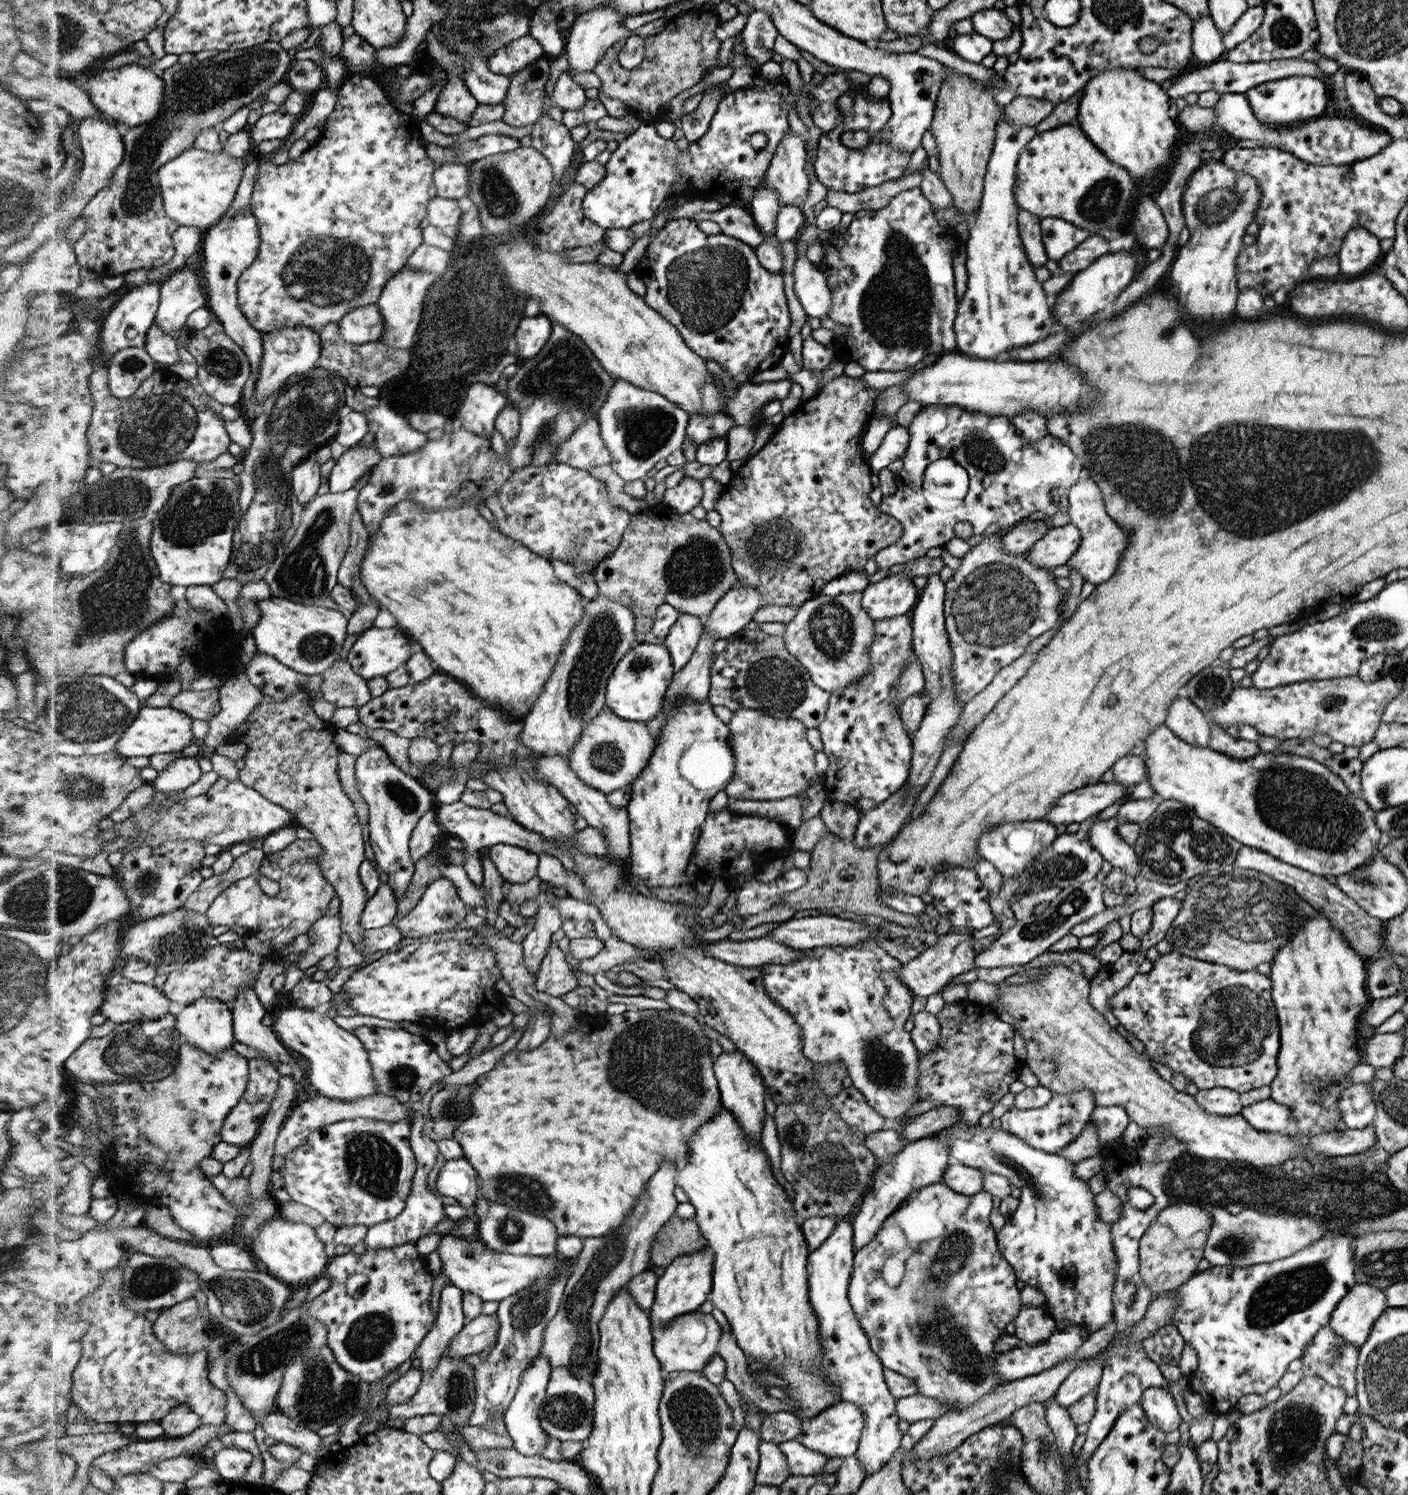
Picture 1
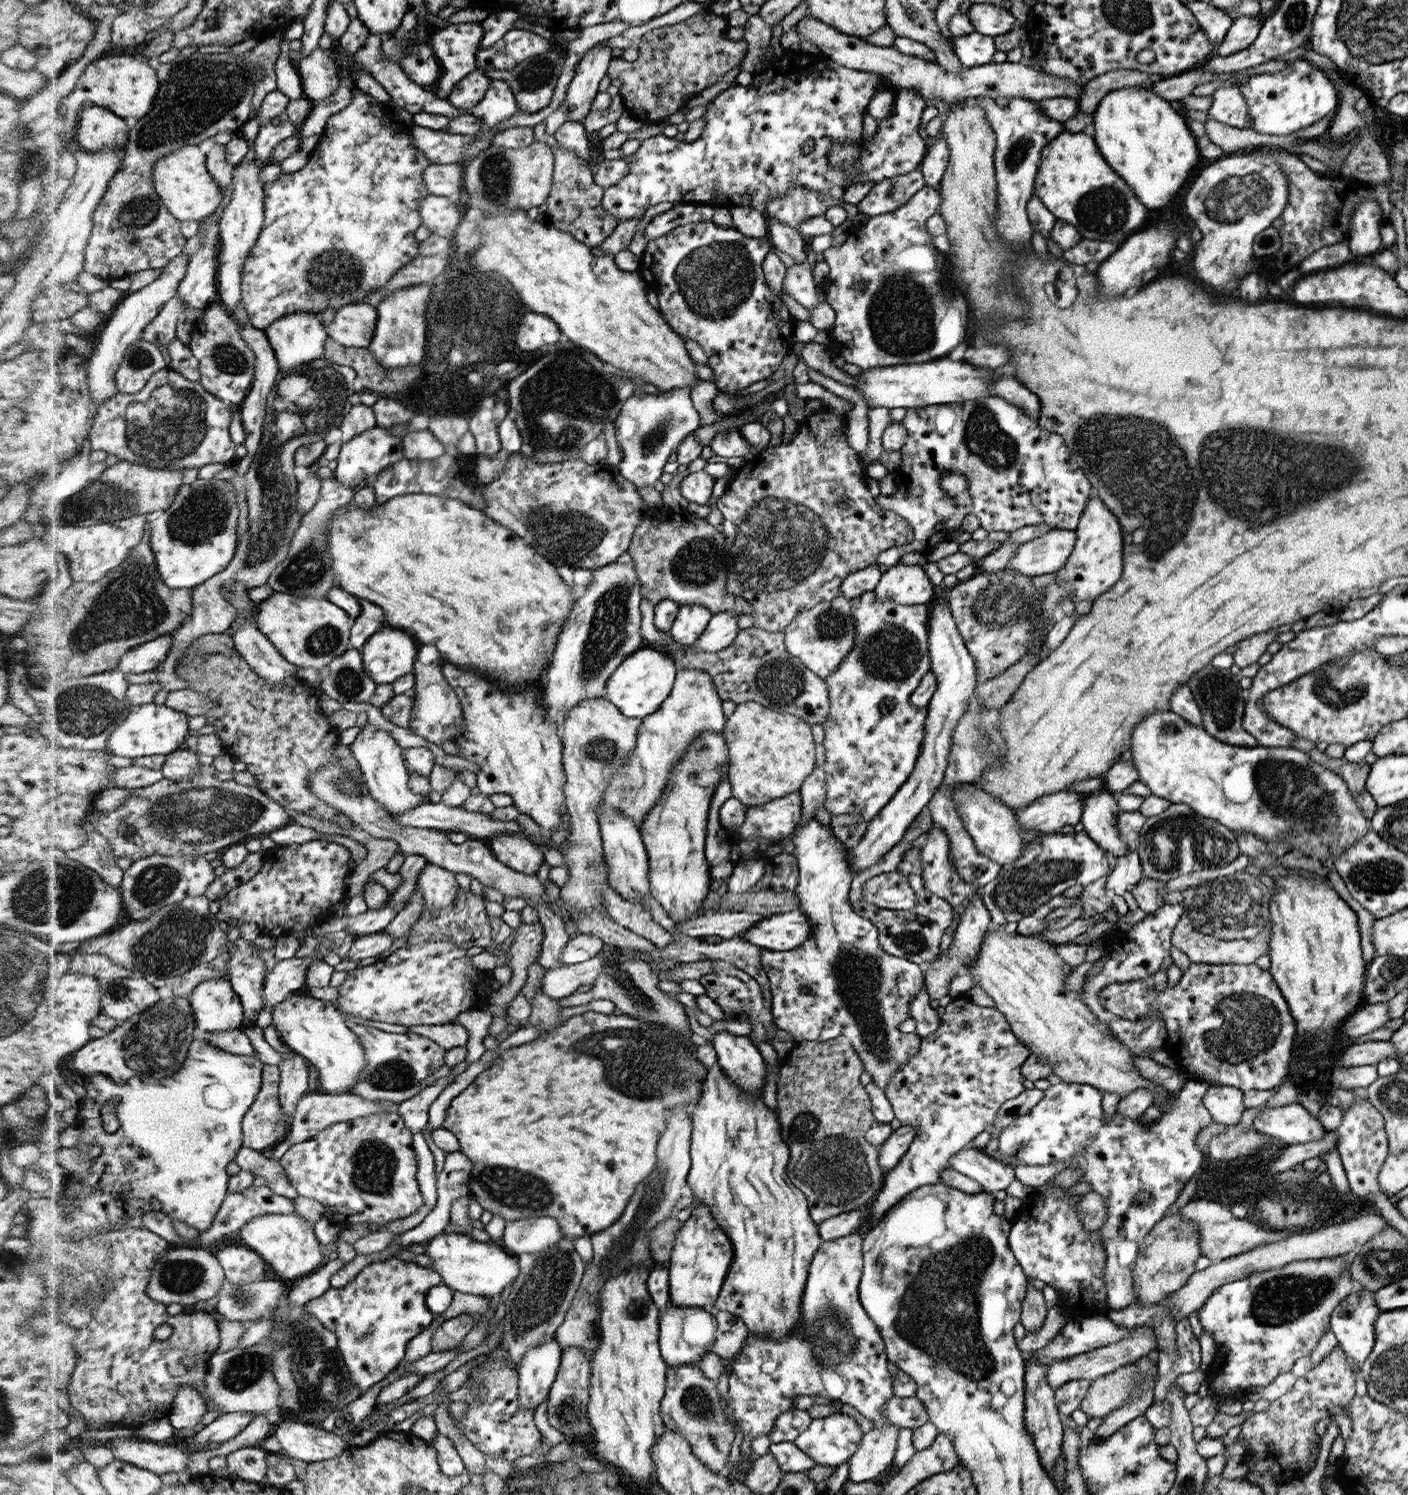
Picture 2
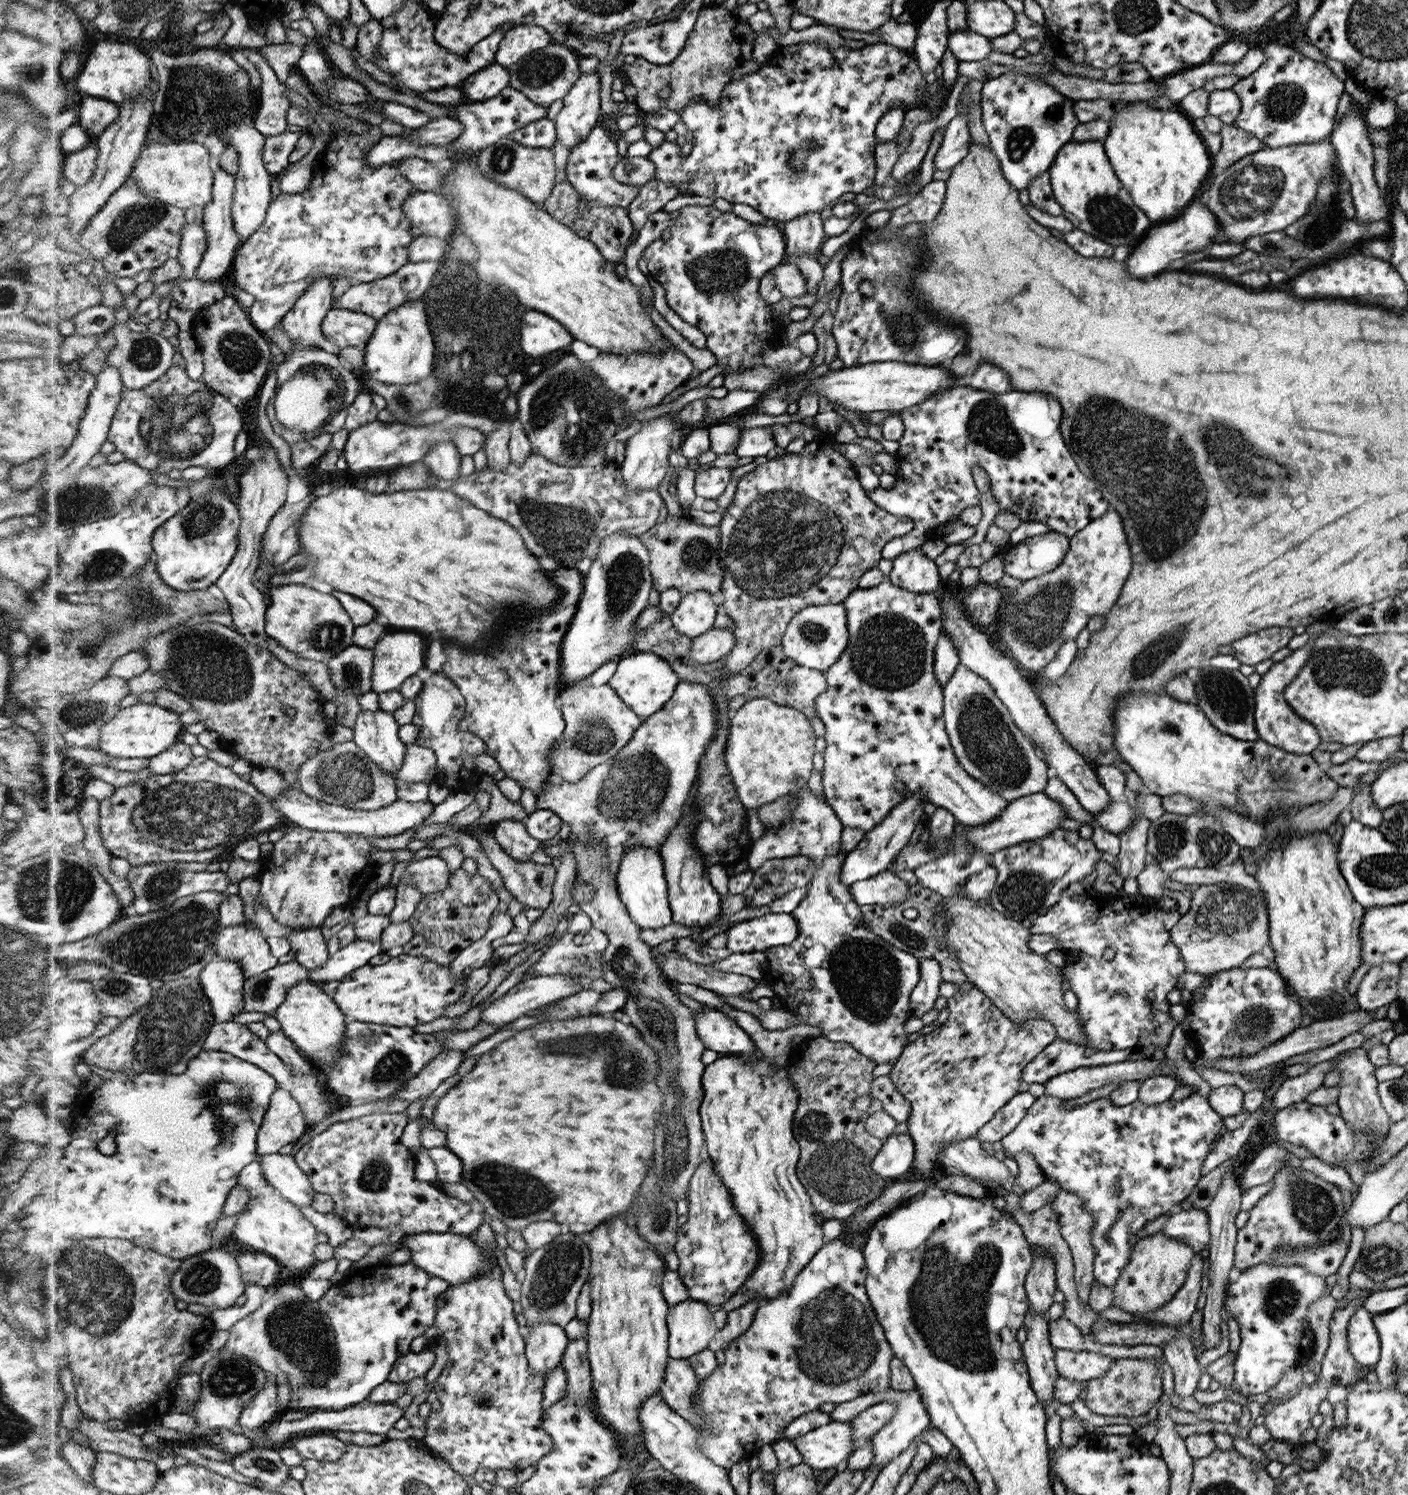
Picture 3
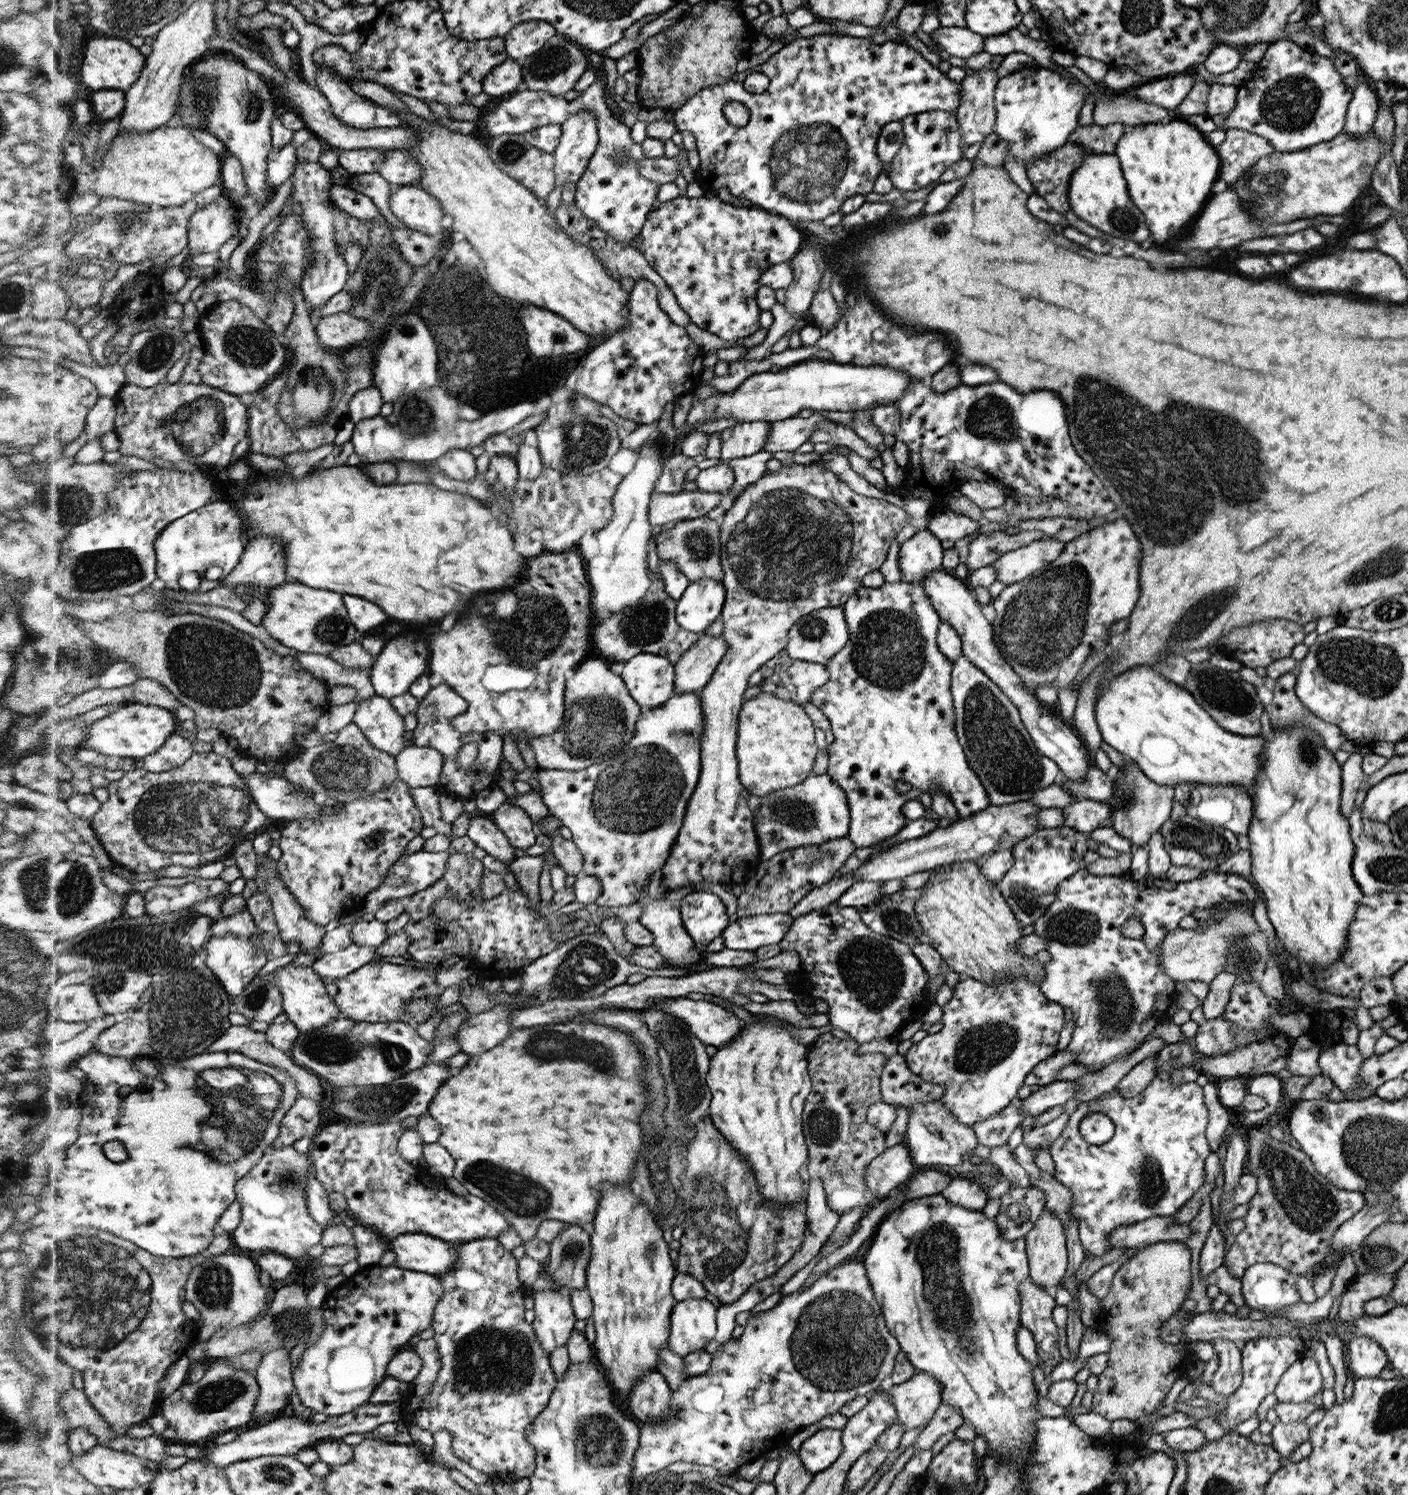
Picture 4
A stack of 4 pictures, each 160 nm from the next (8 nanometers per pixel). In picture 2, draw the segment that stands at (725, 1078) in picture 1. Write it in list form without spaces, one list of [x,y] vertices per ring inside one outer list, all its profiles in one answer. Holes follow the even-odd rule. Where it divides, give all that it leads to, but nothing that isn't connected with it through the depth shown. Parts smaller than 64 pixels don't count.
[[[720,1031],[710,1043],[718,1057],[716,1066],[724,1070],[728,1078],[749,1094],[761,1094],[766,1084],[766,1066],[752,1040]]]

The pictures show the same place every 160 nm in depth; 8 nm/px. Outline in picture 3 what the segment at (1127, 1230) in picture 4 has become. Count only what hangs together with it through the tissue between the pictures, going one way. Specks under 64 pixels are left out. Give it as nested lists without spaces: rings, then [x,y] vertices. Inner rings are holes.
[[[1182,1210],[1171,1215],[1161,1231],[1191,1245],[1196,1252],[1211,1244],[1210,1218],[1205,1210]]]

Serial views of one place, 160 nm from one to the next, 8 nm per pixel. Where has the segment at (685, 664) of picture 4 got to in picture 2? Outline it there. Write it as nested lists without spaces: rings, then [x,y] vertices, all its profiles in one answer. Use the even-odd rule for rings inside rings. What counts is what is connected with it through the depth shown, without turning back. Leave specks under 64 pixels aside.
[[[724,611],[715,613],[706,630],[699,636],[698,642],[694,644],[696,648],[707,653],[728,648],[739,633],[738,616],[742,612]]]

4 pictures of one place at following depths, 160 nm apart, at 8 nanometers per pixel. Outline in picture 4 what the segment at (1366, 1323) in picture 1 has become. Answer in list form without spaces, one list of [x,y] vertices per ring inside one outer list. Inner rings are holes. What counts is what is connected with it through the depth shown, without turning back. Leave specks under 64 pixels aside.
[[[1352,1337],[1347,1344],[1346,1368],[1352,1377],[1374,1378],[1388,1367],[1384,1349],[1370,1337]]]

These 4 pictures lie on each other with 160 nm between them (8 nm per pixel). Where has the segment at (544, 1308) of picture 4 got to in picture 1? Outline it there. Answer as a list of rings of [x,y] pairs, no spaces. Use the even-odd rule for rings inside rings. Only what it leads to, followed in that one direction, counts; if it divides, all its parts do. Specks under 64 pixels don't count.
[[[545,1356],[536,1357],[534,1363],[522,1372],[519,1387],[508,1406],[507,1413],[504,1414],[504,1425],[508,1428],[514,1448],[518,1450],[519,1454],[525,1456],[542,1455],[546,1445],[548,1445],[548,1434],[540,1426],[538,1414],[545,1397],[552,1369],[549,1360]]]

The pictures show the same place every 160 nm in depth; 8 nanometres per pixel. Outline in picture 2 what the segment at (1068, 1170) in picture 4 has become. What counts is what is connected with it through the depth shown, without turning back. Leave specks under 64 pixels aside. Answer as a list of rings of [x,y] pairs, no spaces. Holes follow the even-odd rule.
[[[1054,1081],[1043,1094],[1042,1100],[1026,1114],[1016,1117],[1002,1130],[999,1138],[999,1151],[1002,1154],[1017,1156],[1021,1164],[1046,1166],[1058,1160],[1065,1160],[1068,1167],[1082,1171],[1080,1181],[1088,1182],[1092,1191],[1103,1196],[1108,1209],[1108,1218],[1099,1228],[1106,1249],[1106,1289],[1107,1304],[1115,1311],[1122,1310],[1138,1302],[1135,1289],[1134,1266],[1140,1255],[1144,1237],[1150,1234],[1152,1227],[1167,1215],[1168,1208],[1178,1200],[1186,1182],[1202,1166],[1204,1154],[1195,1143],[1198,1133],[1214,1122],[1209,1109],[1203,1104],[1210,1084],[1204,1081],[1186,1082],[1183,1089],[1152,1124],[1142,1124],[1141,1118],[1131,1118],[1113,1114],[1111,1118],[1103,1115],[1101,1100],[1103,1093],[1090,1086],[1070,1085]],[[1139,1190],[1151,1194],[1153,1201],[1146,1207],[1140,1207],[1134,1200]]]

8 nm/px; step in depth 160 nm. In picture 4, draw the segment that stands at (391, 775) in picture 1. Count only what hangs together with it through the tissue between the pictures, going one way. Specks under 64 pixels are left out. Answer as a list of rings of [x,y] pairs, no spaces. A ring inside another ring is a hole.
[[[375,694],[357,703],[353,722],[374,748],[390,756],[399,755],[410,742],[406,721],[388,698]]]

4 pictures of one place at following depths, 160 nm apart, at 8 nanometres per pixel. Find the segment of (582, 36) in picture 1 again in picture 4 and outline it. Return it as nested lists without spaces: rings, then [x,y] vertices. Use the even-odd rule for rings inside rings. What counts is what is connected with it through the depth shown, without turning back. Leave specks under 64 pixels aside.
[[[590,110],[571,116],[561,124],[555,157],[555,184],[577,184],[588,166],[588,161],[598,146],[596,116]]]

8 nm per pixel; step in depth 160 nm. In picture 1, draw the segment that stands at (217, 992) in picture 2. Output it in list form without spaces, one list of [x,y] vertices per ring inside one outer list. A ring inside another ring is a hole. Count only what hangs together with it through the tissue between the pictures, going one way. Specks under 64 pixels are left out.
[[[205,997],[177,1016],[177,1027],[190,1044],[220,1054],[237,1043],[234,1011],[218,997]]]

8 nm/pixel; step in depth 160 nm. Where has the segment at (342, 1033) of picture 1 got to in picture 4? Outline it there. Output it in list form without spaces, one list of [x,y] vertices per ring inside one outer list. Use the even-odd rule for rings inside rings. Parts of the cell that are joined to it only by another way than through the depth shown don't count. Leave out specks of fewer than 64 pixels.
[[[288,965],[277,970],[276,977],[279,978],[278,986],[285,996],[284,1007],[289,1016],[288,1020],[296,1023],[300,1033],[327,1027],[338,1018],[338,1014],[340,1014],[338,1006],[326,994],[326,988],[324,988],[324,982],[320,980],[320,974],[312,968]]]

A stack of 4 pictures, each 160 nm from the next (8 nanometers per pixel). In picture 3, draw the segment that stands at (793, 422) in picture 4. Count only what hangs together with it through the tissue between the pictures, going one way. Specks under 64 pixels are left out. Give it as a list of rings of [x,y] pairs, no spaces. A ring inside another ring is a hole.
[[[768,426],[755,428],[742,428],[742,439],[739,440],[739,450],[734,452],[738,457],[765,459],[772,449],[779,446],[778,440],[773,438],[775,434]]]

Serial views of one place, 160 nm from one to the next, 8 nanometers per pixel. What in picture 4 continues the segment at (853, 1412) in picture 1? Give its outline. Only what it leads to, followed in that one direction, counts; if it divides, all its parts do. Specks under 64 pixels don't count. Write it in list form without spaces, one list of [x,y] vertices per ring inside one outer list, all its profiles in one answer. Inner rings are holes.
[[[825,1428],[806,1438],[798,1450],[803,1466],[813,1475],[827,1471],[843,1455],[843,1432]]]

